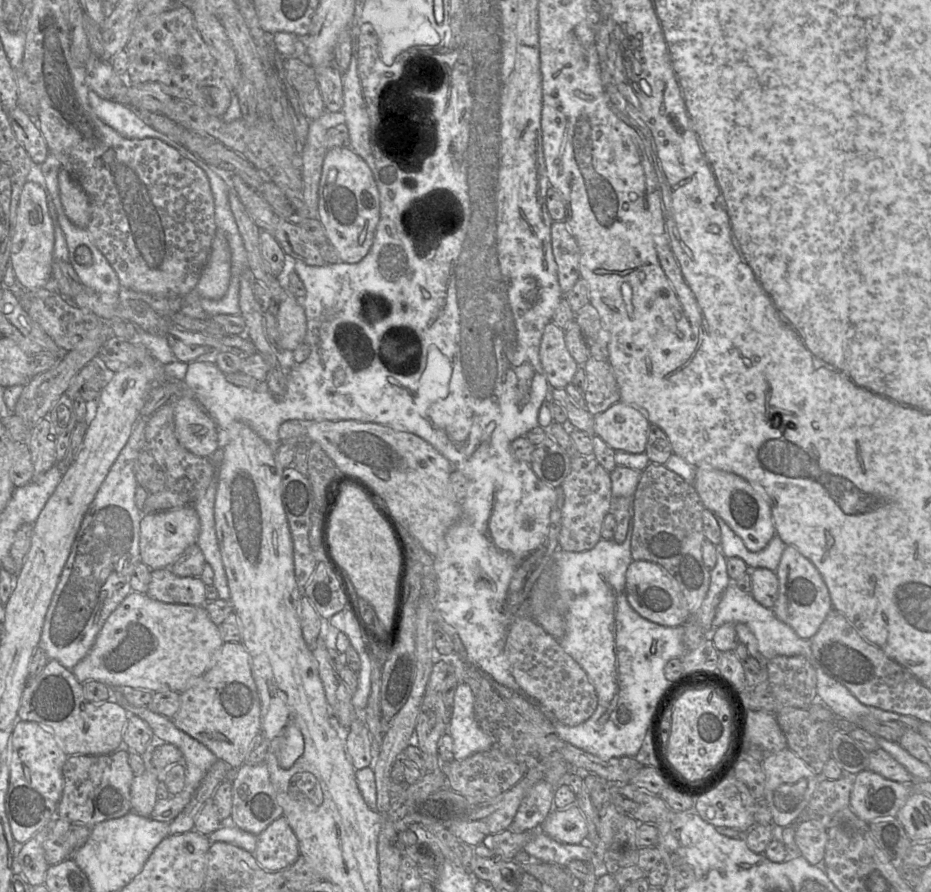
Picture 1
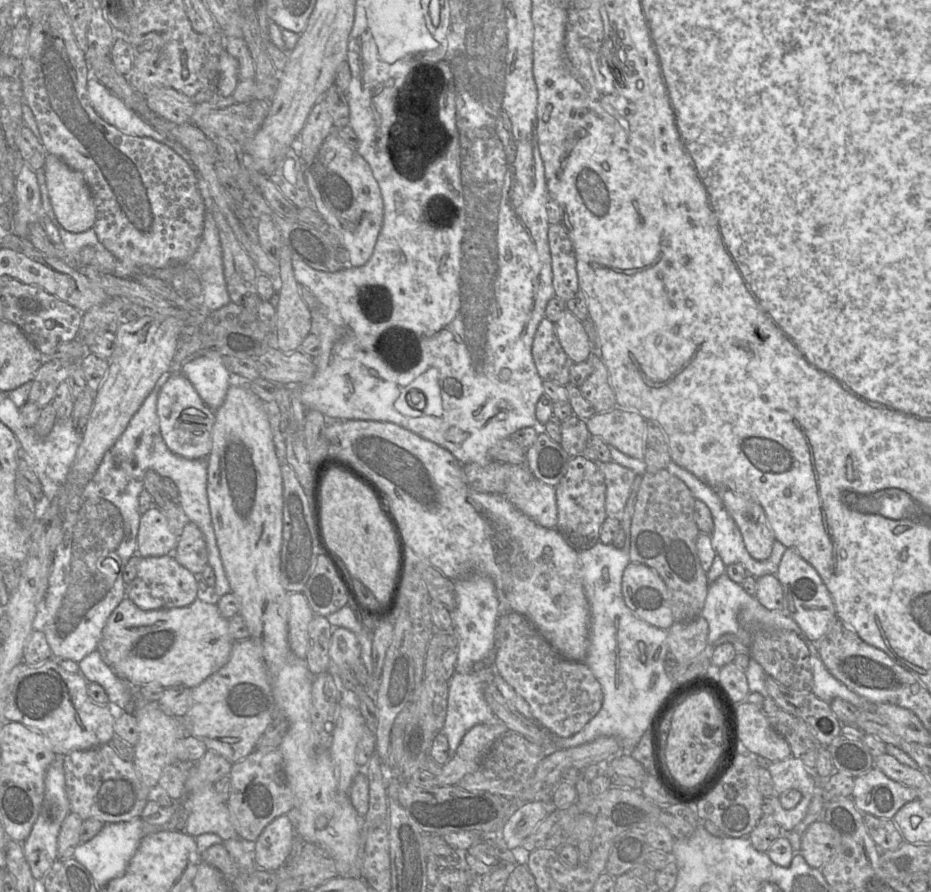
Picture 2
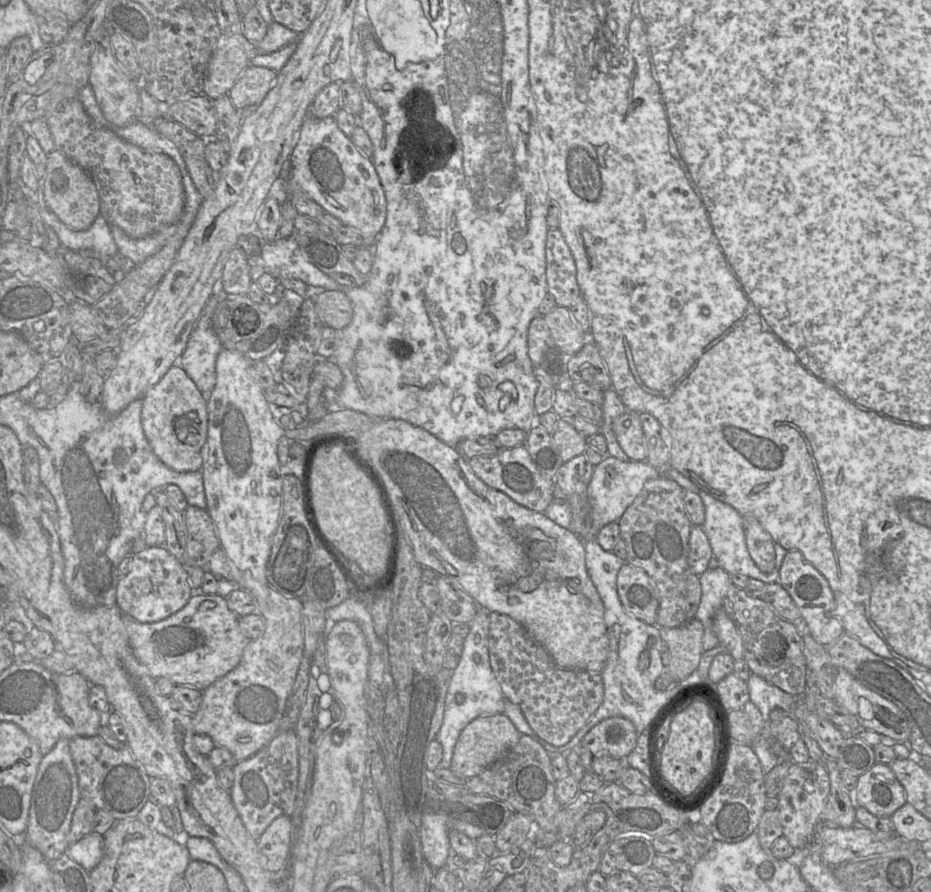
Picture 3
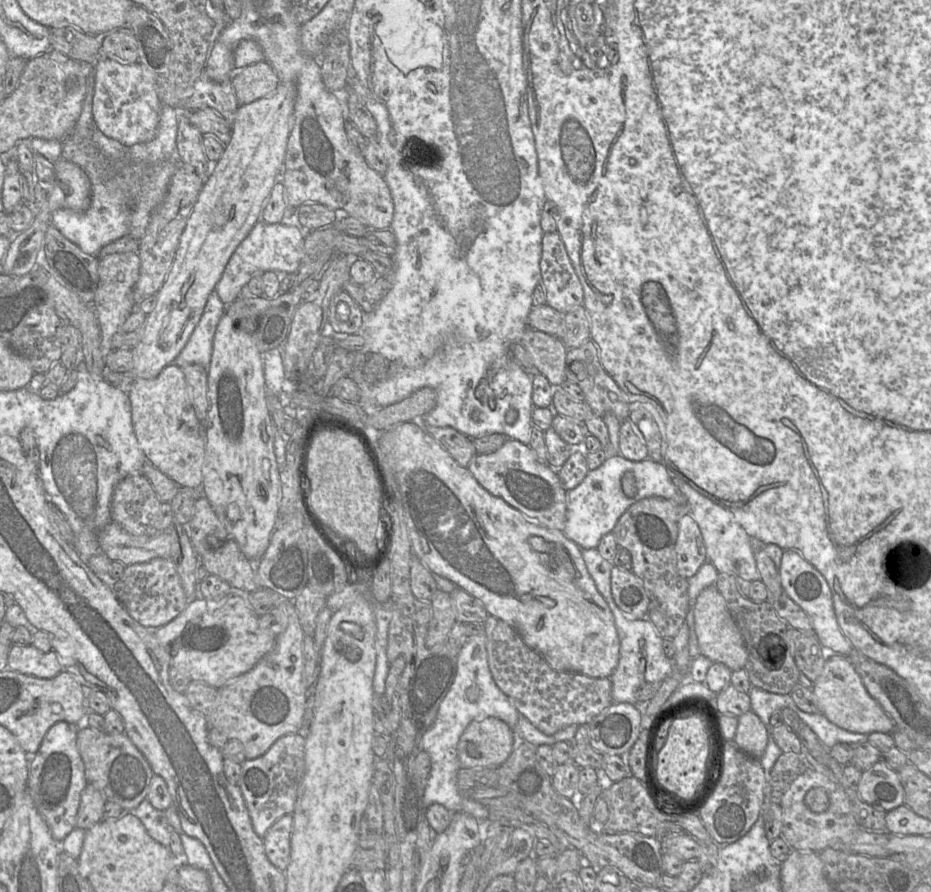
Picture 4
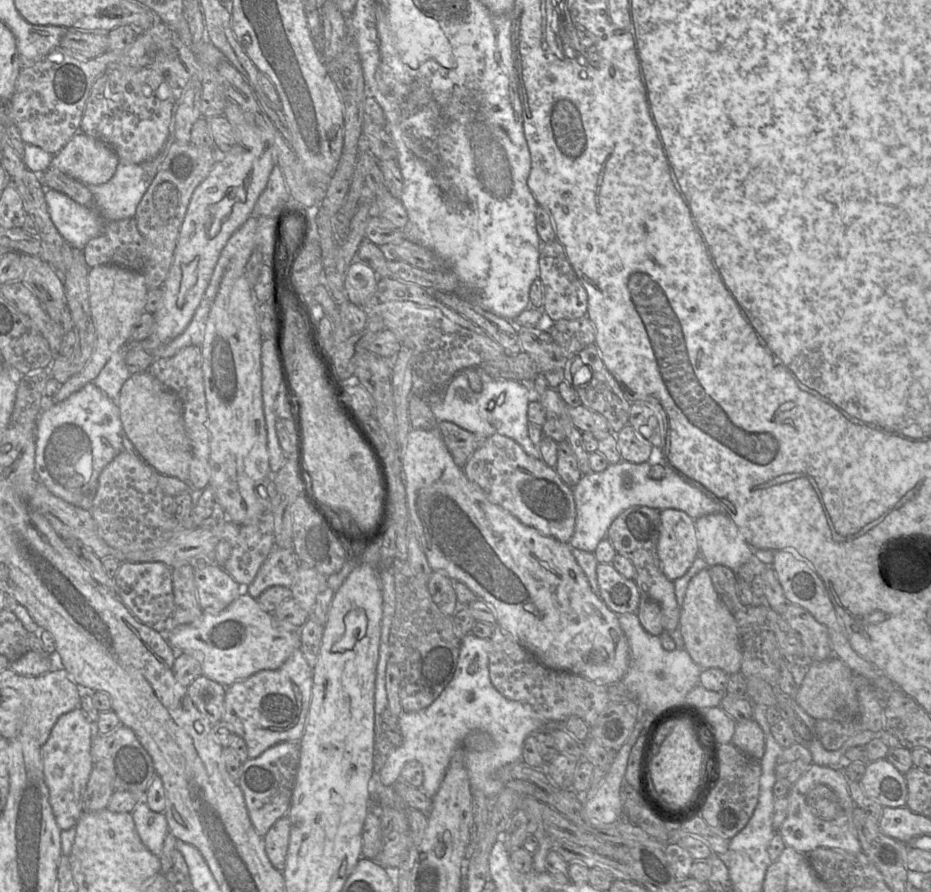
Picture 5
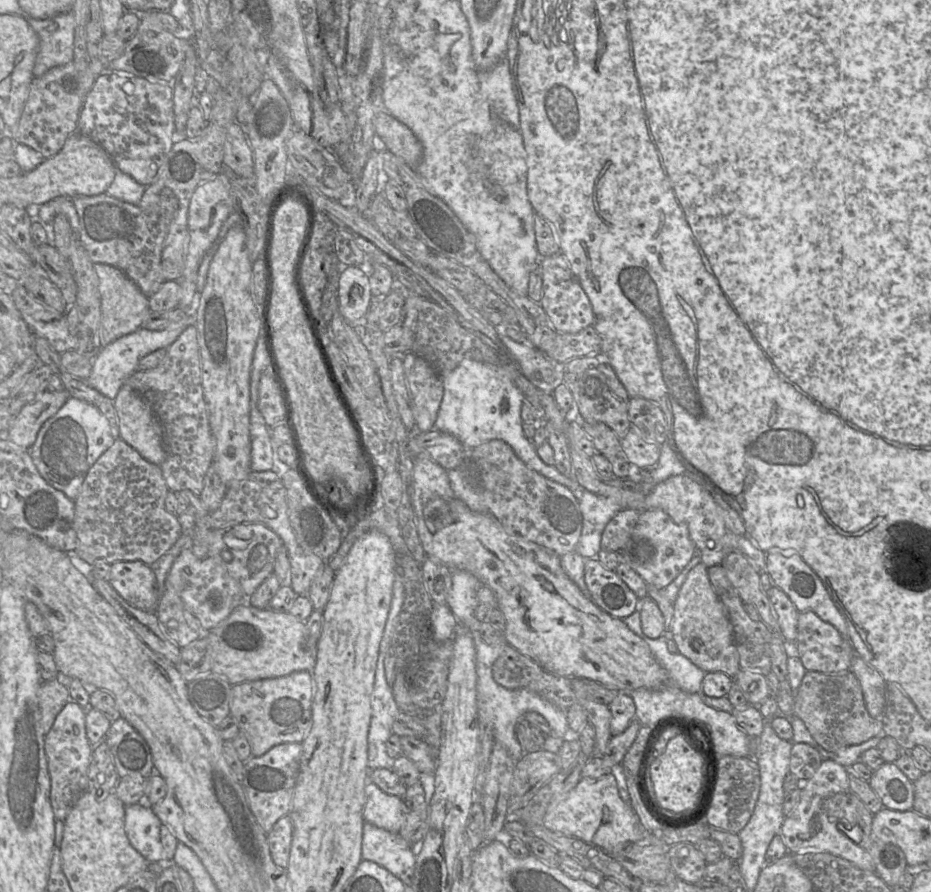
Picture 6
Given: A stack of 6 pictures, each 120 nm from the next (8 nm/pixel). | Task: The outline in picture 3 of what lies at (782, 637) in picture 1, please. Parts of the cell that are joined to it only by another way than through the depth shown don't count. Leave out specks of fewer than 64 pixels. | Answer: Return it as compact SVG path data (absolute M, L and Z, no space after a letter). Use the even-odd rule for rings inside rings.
M721 567L708 568L699 576L699 581L702 594L695 618L703 624L703 650L708 651L720 644L713 630L713 619L715 613L723 607L724 597L732 582L730 574Z

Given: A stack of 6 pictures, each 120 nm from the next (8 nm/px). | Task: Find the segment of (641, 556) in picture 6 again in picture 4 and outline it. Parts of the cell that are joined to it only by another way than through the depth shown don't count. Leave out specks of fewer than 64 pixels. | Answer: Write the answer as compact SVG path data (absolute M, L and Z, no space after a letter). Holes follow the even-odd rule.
M686 511L678 522L675 551L677 571L681 577L686 579L692 577L707 560L706 548L699 526Z

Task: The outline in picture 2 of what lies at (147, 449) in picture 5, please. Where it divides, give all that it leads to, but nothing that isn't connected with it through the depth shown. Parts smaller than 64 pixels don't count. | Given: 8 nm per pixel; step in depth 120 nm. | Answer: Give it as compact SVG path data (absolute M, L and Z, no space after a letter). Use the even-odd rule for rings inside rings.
M183 373L171 375L161 387L157 398L157 415L162 438L171 452L187 459L201 459L209 455L214 411L203 402Z

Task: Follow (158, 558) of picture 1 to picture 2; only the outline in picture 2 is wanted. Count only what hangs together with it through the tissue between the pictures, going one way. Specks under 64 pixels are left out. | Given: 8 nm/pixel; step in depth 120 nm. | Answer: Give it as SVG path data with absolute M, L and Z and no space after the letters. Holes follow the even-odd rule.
M153 506L140 519L137 555L153 557L173 554L179 536L170 529L168 518Z

